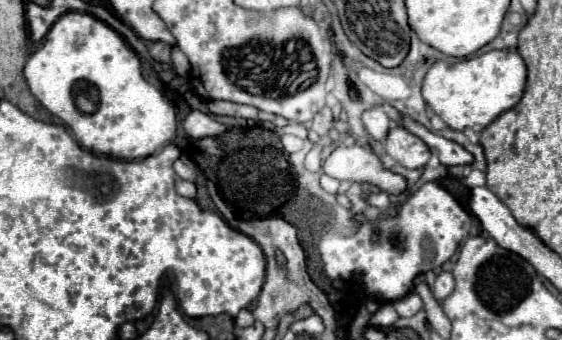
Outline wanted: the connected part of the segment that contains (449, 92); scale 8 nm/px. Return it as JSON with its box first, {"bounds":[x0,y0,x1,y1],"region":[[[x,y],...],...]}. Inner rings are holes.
{"bounds":[422,51,526,131],"region":[[[488,51],[484,55],[476,55],[458,63],[446,63],[446,61],[436,61],[430,71],[424,77],[424,87],[422,87],[422,95],[424,101],[428,103],[428,107],[454,131],[464,131],[466,127],[474,129],[474,131],[482,131],[484,127],[488,127],[500,113],[508,111],[510,107],[514,107],[518,103],[518,99],[522,97],[522,91],[526,87],[526,65],[522,61],[522,57],[518,55],[518,51]]]}

